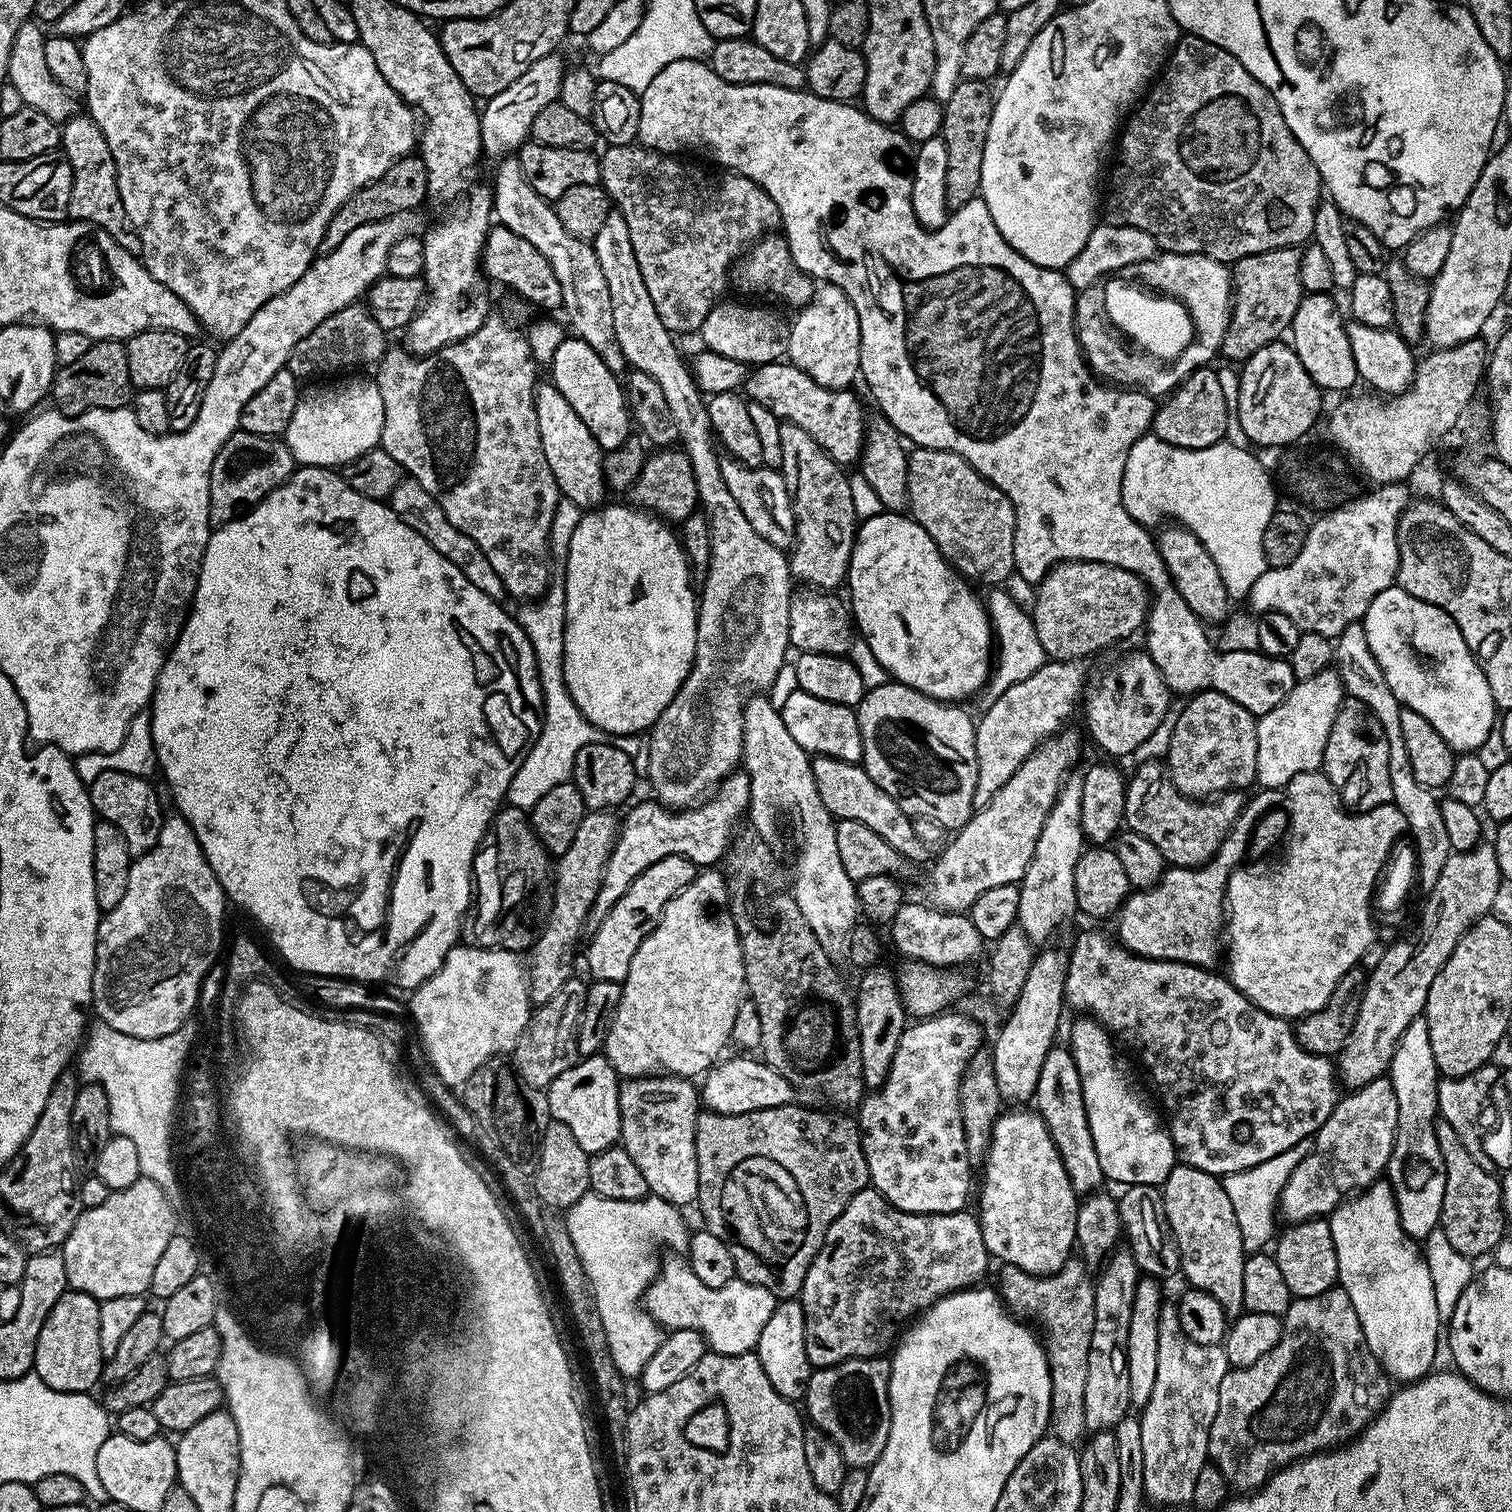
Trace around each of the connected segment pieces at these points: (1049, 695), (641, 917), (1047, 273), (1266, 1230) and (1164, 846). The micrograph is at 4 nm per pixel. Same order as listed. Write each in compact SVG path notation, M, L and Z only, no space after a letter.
M1048 660L1030 678L1013 684L983 709L985 712L976 720L978 782L974 786L974 809L986 806L986 802L1010 782L1010 774L1030 758L1032 751L1057 735L1075 712L1077 715L1078 705L1086 692L1086 665L1084 660Z
M681 856L662 858L662 862L654 862L614 902L614 906L606 914L606 918L595 925L592 941L588 944L588 972L592 980L605 980L620 984L630 970L630 962L634 958L634 950L642 946L642 942L652 933L656 923L660 921L662 910L670 898L674 898L698 874L697 865L691 864Z
M682 60L671 62L671 64L666 66L661 73L658 73L657 77L650 82L649 86L647 86L646 90L641 93L639 97L641 102L641 121L638 125L638 140L643 147L653 148L654 151L665 154L684 154L684 151L701 152L702 155L709 156L712 160L717 160L717 162L720 163L717 165L719 165L721 169L731 170L738 174L742 174L746 178L750 178L750 182L762 186L762 190L766 190L766 194L770 194L770 198L774 198L774 206L778 206L782 232L787 239L788 249L794 258L794 262L798 266L798 270L802 270L805 274L811 276L813 281L827 282L834 286L838 286L846 294L846 298L850 298L854 310L858 310L858 322L860 323L859 375L862 377L862 380L864 376L865 382L868 383L868 388L872 391L872 396L876 399L877 406L880 407L877 409L879 409L882 415L884 415L887 420L899 430L901 437L903 437L905 441L913 440L911 443L921 448L937 448L938 450L946 450L947 452L958 454L974 471L985 476L991 484L998 486L998 490L1002 490L1002 494L1006 494L1006 498L1010 498L1010 502L1014 506L1014 514L1016 515L1016 525L1014 526L1015 572L1022 574L1022 578L1026 578L1026 582L1030 582L1033 586L1036 586L1039 585L1040 581L1044 579L1045 574L1048 573L1055 564L1063 564L1065 560L1093 560L1094 562L1102 562L1103 564L1113 564L1122 570L1130 570L1135 576L1138 576L1143 580L1145 588L1147 588L1150 593L1148 619L1146 621L1146 633L1148 632L1148 645L1146 645L1146 651L1149 658L1154 662L1154 666L1158 666L1158 670L1166 682L1169 693L1195 694L1205 690L1221 692L1222 694L1226 694L1226 698L1238 702L1238 706L1246 706L1246 710L1250 710L1253 716L1257 718L1266 715L1270 710L1274 710L1274 706L1278 706L1278 702L1282 702L1282 698L1286 698L1286 694L1297 682L1294 670L1288 664L1287 659L1278 656L1266 656L1259 650L1249 650L1246 652L1220 651L1214 643L1213 637L1208 637L1209 629L1206 627L1204 621L1196 617L1190 610L1190 606L1186 606L1182 594L1178 594L1178 590L1174 586L1174 582L1166 570L1166 562L1162 558L1162 554L1156 545L1156 536L1153 535L1153 533L1148 533L1151 531L1149 531L1145 525L1139 524L1138 521L1124 509L1124 504L1122 503L1122 474L1126 470L1126 458L1130 454L1130 446L1134 446L1134 442L1138 442L1142 437L1149 435L1152 419L1154 418L1158 404L1153 397L1147 396L1144 392L1125 390L1119 386L1109 386L1107 383L1101 382L1094 375L1092 369L1088 367L1088 362L1084 359L1084 354L1080 350L1080 343L1076 341L1076 297L1078 292L1077 289L1070 286L1068 277L1063 271L1055 268L1039 268L1037 264L1030 262L1022 254L1018 254L1018 250L1014 250L1010 247L1006 242L1006 238L1002 238L1002 234L998 234L998 226L994 226L994 218L990 218L990 210L986 210L986 202L979 198L973 200L970 205L972 220L956 220L956 218L949 218L942 227L933 232L929 232L927 228L923 228L914 214L914 206L912 205L912 174L910 171L910 157L914 152L912 141L904 137L904 133L900 131L899 127L878 122L873 116L869 116L867 112L857 107L855 103L818 98L810 91L786 90L782 86L766 86L765 84L747 84L746 86L738 86L737 84L731 84L730 82L722 82L722 78L718 78L718 74L714 74L714 70L705 63L704 60Z
M1303 1140L1290 1146L1290 1150L1282 1150L1282 1154L1278 1154L1258 1166L1247 1168L1241 1172L1232 1172L1223 1177L1222 1183L1226 1190L1226 1198L1230 1198L1230 1206L1234 1206L1234 1214L1238 1218L1238 1230L1242 1230L1242 1246L1245 1253L1259 1252L1267 1249L1273 1243L1278 1232L1276 1220L1278 1221L1282 1190L1286 1186L1290 1174L1294 1174L1294 1166L1298 1166L1298 1162L1302 1162L1302 1158L1306 1158L1306 1154L1311 1152L1312 1140Z
M1148 760L1141 763L1136 769L1137 772L1130 776L1124 789L1124 824L1127 825L1131 831L1142 834L1142 838L1150 838L1150 842L1154 842L1154 846L1158 846L1158 854L1162 854L1162 858L1169 865L1177 868L1201 868L1206 862L1210 862L1210 858L1214 858L1214 854L1218 850L1218 846L1222 846L1222 842L1226 838L1228 831L1234 826L1234 822L1238 818L1238 814L1242 814L1246 803L1246 796L1243 791L1237 790L1235 792L1221 792L1219 796L1209 799L1207 802L1204 800L1193 800L1190 796L1184 796L1176 789L1174 782L1168 777L1168 769L1159 760Z

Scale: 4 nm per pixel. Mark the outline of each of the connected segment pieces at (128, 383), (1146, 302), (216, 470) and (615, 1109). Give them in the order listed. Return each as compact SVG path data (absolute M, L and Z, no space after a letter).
M97 340L78 358L78 362L61 364L56 369L56 377L52 380L50 400L53 400L55 411L63 416L81 416L92 408L126 408L134 395L130 366L126 362L127 347L118 340Z
M1114 276L1103 283L1103 302L1107 316L1131 343L1138 348L1140 346L1139 349L1147 355L1165 362L1176 360L1194 340L1192 316L1179 300L1146 291L1136 284L1132 286L1122 279Z
M238 430L218 450L210 470L210 502L208 523L212 526L229 524L238 516L253 509L280 484L286 483L298 461L290 454L283 439L250 434Z
M603 1054L586 1056L577 1060L574 1066L570 1066L570 1070L558 1074L558 1078L554 1078L554 1082L550 1082L550 1086L546 1089L552 1120L557 1120L562 1122L562 1126L567 1126L570 1134L574 1134L574 1139L578 1141L578 1146L582 1146L582 1150L590 1154L617 1147L620 1138L621 1083L621 1077L617 1076L614 1066Z

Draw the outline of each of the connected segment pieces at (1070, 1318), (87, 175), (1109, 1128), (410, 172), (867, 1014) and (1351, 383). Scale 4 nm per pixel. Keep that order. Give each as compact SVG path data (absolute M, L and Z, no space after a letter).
M1070 1258L1057 1270L1057 1272L1052 1273L1050 1276L1035 1276L1026 1270L1022 1270L1022 1266L1014 1266L1013 1264L1000 1264L998 1270L1000 1270L998 1291L1000 1298L1004 1301L1008 1311L1020 1318L1037 1316L1037 1318L1040 1319L1041 1326L1044 1327L1044 1332L1042 1331L1042 1343L1048 1353L1048 1369L1050 1370L1050 1378L1052 1379L1052 1419L1050 1421L1050 1432L1056 1439L1066 1442L1067 1444L1075 1445L1086 1432L1084 1426L1084 1423L1086 1422L1086 1413L1084 1412L1086 1399L1086 1354L1090 1354L1090 1334L1094 1330L1094 1294L1096 1293L1096 1289L1094 1287L1093 1277L1091 1275L1088 1277L1088 1272L1090 1272L1089 1265L1085 1264L1083 1259Z
M77 114L64 121L60 133L62 155L72 163L72 193L68 203L68 216L73 221L105 228L128 252L140 251L140 235L128 223L126 206L122 206L122 194L118 194L118 178L114 154L102 134L102 130L87 114Z
M1091 1018L1076 1019L1080 1020L1073 1022L1067 1043L1074 1066L1078 1066L1078 1078L1082 1078L1082 1102L1086 1106L1090 1135L1094 1137L1094 1150L1098 1150L1098 1166L1102 1166L1105 1181L1113 1180L1119 1186L1163 1185L1178 1164L1167 1123L1158 1108L1156 1113L1155 1106L1144 1097L1127 1058L1120 1056L1121 1049L1108 1029Z
M419 155L403 156L401 160L396 160L390 166L390 170L386 170L386 174L382 174L382 178L378 178L374 182L370 182L364 188L358 189L355 194L342 205L334 214L334 218L330 218L330 222L326 226L326 234L319 244L319 253L321 255L328 254L343 242L344 238L352 230L358 226L364 226L375 220L384 220L387 216L393 216L405 210L416 210L421 206L420 203L426 200L428 196L428 171L424 165L424 161Z
M872 966L867 969L863 973L864 976L860 980L860 985L855 986L854 988L854 997L855 997L855 1006L857 1010L857 1024L858 1024L858 1034L861 1036L861 1042L859 1043L859 1049L862 1050L862 1078L864 1079L864 1086L865 1089L868 1090L875 1090L878 1088L881 1088L882 1085L886 1082L886 1078L890 1074L890 1066L894 1066L894 1053L898 1051L898 1041L902 1039L902 1034L904 1033L904 1029L908 1027L910 1023L910 1017L907 1012L904 1010L904 1002L900 999L900 989L896 986L896 977L893 975L893 973L890 971L883 972L882 969L876 968L877 966Z
M1310 292L1300 299L1298 310L1292 319L1290 346L1298 354L1298 362L1306 366L1306 374L1325 393L1347 393L1358 384L1354 350L1350 350L1348 324L1340 317L1340 308L1326 292Z

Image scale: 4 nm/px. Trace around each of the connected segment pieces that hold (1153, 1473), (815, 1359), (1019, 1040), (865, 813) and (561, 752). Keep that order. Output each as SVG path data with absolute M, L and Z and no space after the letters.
M1165 1303L1158 1322L1158 1374L1154 1377L1154 1390L1150 1390L1150 1402L1146 1402L1138 1419L1142 1426L1142 1478L1147 1503L1161 1504L1164 1508L1180 1508L1191 1505L1194 1485L1202 1466L1209 1463L1208 1435L1214 1426L1214 1414L1218 1414L1218 1390L1222 1378L1230 1371L1230 1365L1220 1344L1199 1344L1182 1331L1178 1322L1175 1303Z
M871 1186L864 1188L858 1194L854 1194L854 1198L850 1198L846 1210L842 1210L840 1217L830 1226L823 1246L818 1250L816 1257L812 1259L812 1264L808 1267L808 1273L798 1297L800 1305L804 1307L806 1354L810 1358L813 1369L831 1368L834 1364L841 1364L843 1360L866 1360L879 1357L884 1354L884 1351L887 1353L897 1343L905 1325L917 1314L924 1313L930 1305L938 1302L942 1297L948 1296L951 1292L961 1292L963 1288L979 1285L983 1281L980 1279L988 1272L990 1257L986 1250L986 1242L982 1238L979 1219L973 1213L971 1216L970 1213L971 1211L965 1210L950 1214L914 1214L906 1210L898 1210L882 1193L877 1192Z
M1045 947L1045 952L1035 953L1030 970L1026 974L1026 986L1018 994L1012 1012L1003 1017L1000 1033L990 1045L994 1062L994 1078L998 1080L1001 1101L1013 1100L1013 1105L1024 1106L1033 1099L1038 1086L1038 1074L1042 1074L1042 1062L1057 1043L1056 1031L1060 1028L1060 1011L1065 1011L1064 983L1068 973L1068 952L1060 948Z
M816 756L812 760L812 769L814 770L814 782L818 782L818 794L822 794L822 802L826 810L836 820L853 820L862 822L862 826L870 826L878 838L883 838L909 865L924 864L927 865L930 860L930 850L926 842L918 840L918 834L914 831L912 817L905 814L902 806L860 764L851 764L838 758L829 756Z
M553 579L539 600L521 603L519 607L520 628L526 634L526 638L534 650L536 669L542 686L544 715L540 721L538 738L534 742L530 754L526 754L526 762L522 762L522 766L518 766L518 774L514 774L514 778L510 778L506 800L511 807L531 810L542 798L546 798L549 790L554 790L554 786L571 781L574 758L578 758L578 750L582 750L582 746L605 743L606 733L595 728L584 717L582 710L578 710L578 706L574 706L574 698L570 698L570 694L566 690L564 645L568 620L564 616L566 614L566 594L564 593L563 579Z

